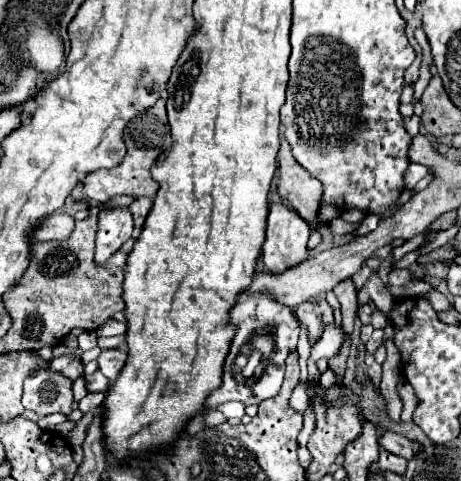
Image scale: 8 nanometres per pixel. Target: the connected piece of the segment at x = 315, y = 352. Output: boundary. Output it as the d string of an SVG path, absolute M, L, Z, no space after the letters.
M334 324L324 328L320 340L311 347L311 353L307 360L308 378L310 380L313 377L314 364L318 358L332 358L338 352L338 348L342 346L342 340L344 340L342 328L336 328Z

